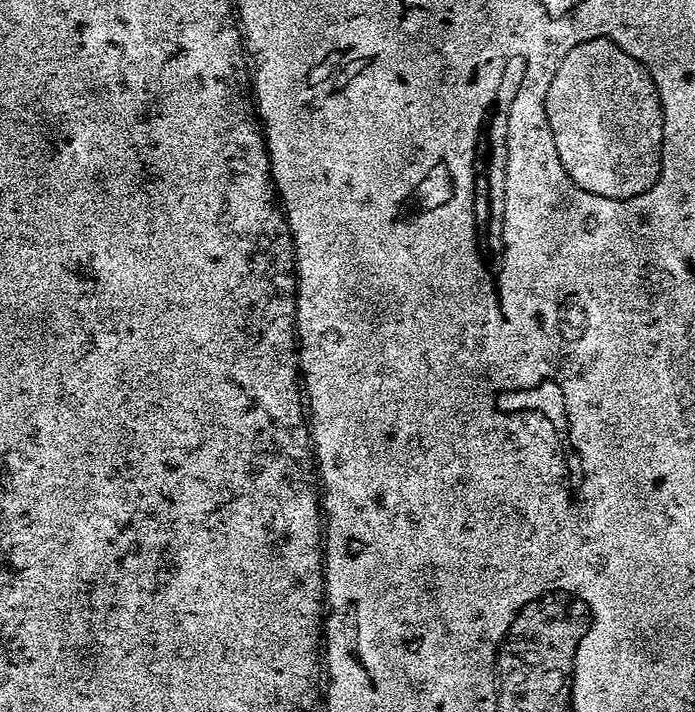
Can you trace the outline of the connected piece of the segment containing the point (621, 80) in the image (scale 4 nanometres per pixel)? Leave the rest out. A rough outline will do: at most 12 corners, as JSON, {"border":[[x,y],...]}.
{"border":[[613,40],[571,47],[544,109],[580,189],[655,183],[660,96]]}

